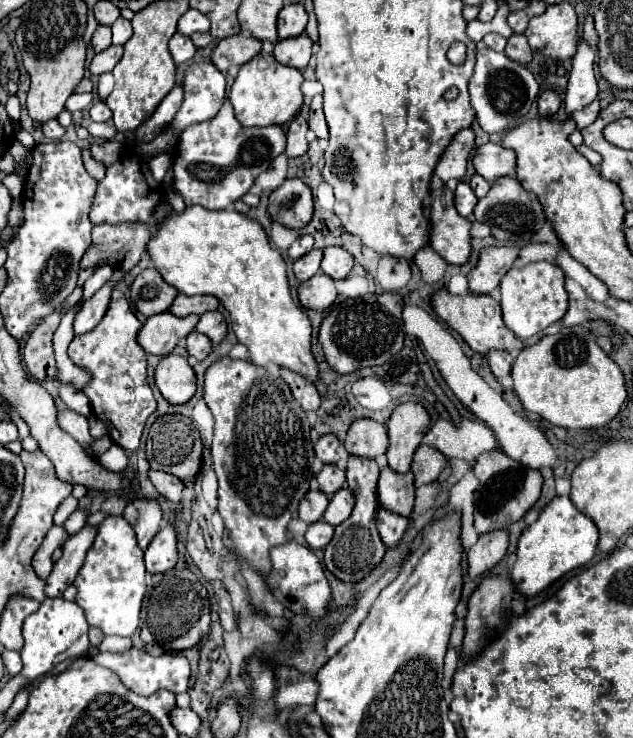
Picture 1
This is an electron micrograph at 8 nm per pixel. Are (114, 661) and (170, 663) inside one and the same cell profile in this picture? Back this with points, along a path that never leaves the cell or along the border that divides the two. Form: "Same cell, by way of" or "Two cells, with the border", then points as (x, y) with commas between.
Same cell, by way of (143, 675), (159, 673)

